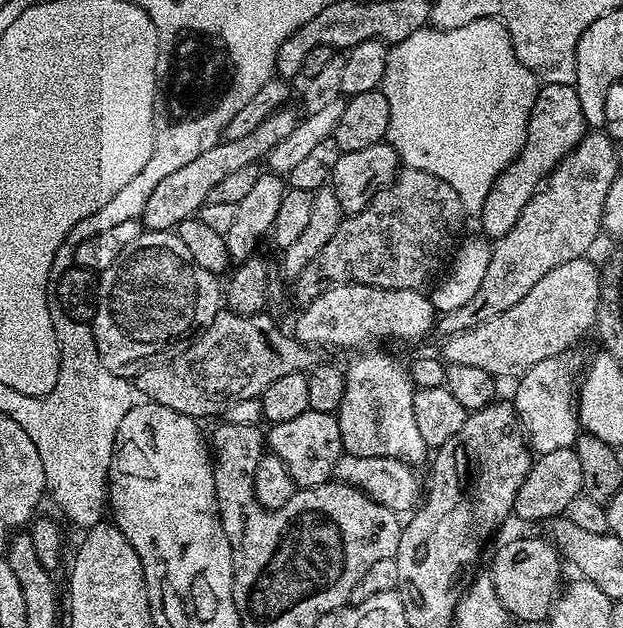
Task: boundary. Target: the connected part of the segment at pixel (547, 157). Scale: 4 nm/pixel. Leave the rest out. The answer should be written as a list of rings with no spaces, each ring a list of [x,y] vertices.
[[[545,84],[538,89],[521,155],[497,177],[479,215],[481,226],[486,230],[482,231],[490,239],[496,240],[511,232],[511,227],[515,220],[519,220],[519,212],[523,212],[527,200],[531,200],[545,177],[576,148],[586,132],[583,108],[579,108],[579,96],[574,87]]]

